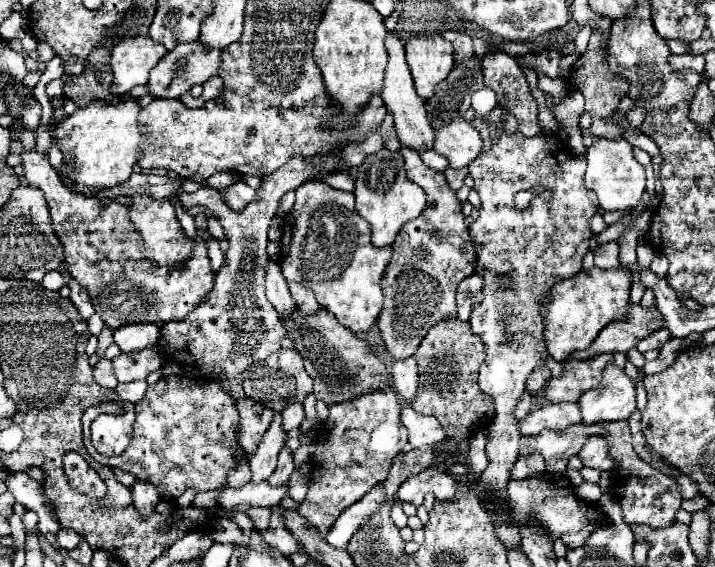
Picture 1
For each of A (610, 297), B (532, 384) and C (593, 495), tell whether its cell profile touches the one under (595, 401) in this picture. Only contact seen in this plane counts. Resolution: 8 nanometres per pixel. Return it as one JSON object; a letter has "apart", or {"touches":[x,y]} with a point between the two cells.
{"A":"apart","B":"apart","C":"apart"}

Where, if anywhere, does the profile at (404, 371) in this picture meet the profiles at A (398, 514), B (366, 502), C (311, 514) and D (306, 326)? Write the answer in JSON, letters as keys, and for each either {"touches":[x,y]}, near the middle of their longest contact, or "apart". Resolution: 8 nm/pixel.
{"A":"apart","B":"apart","C":{"touches":[398,396]},"D":{"touches":[391,377]}}

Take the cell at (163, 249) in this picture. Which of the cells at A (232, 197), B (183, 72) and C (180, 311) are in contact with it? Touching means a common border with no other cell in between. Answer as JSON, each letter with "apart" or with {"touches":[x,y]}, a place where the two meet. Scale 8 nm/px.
{"A":"apart","B":"apart","C":{"touches":[143,246]}}

